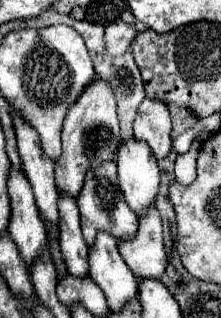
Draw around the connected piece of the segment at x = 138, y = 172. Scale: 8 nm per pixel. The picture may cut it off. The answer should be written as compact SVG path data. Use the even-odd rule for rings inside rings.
M127 140L119 144L117 152L117 168L121 190L129 208L141 218L147 214L151 206L155 206L155 198L159 194L159 168L153 152L145 142Z

